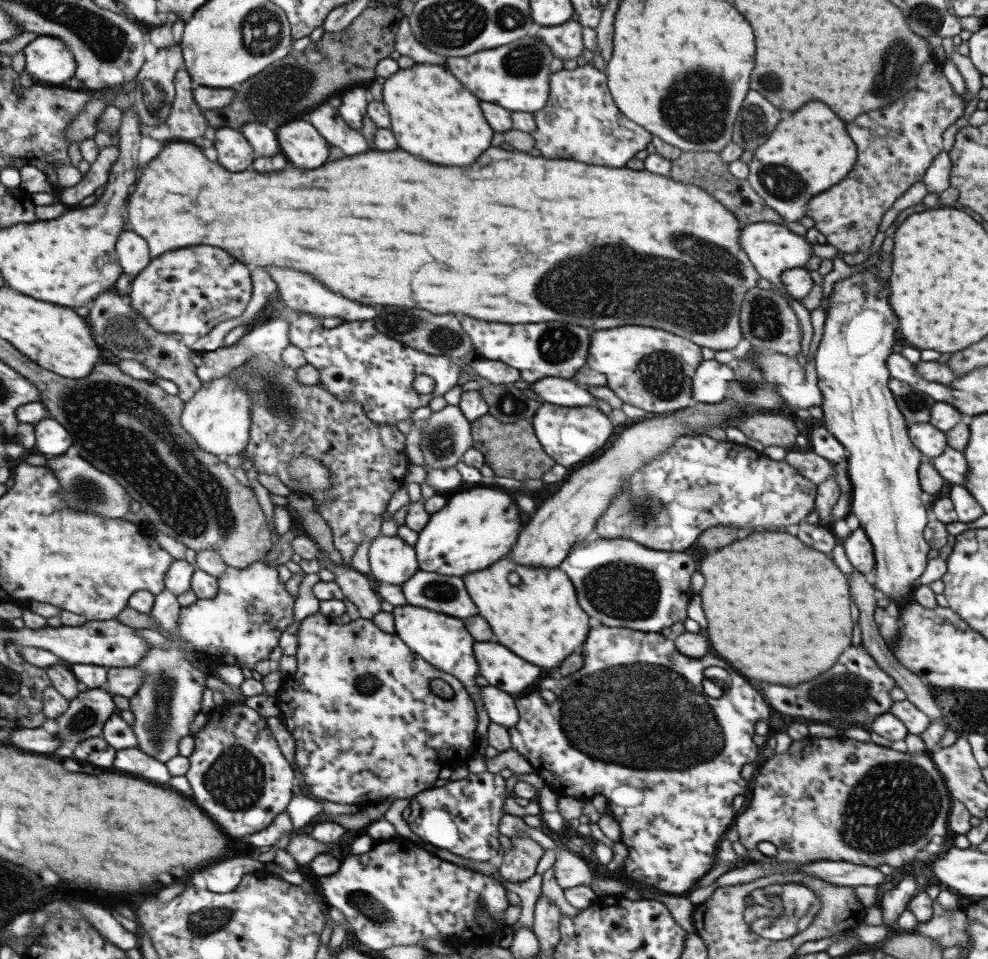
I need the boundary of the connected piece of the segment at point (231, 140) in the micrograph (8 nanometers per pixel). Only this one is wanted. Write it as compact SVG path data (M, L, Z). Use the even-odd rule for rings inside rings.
M219 128L215 132L213 146L217 150L217 162L229 172L245 170L247 166L251 166L251 160L255 158L247 140L231 128Z

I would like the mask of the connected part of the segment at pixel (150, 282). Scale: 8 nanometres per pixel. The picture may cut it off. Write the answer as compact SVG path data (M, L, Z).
M193 246L162 252L132 278L128 297L131 308L147 325L163 334L191 334L201 338L215 325L241 317L250 299L249 268L235 262L221 248Z

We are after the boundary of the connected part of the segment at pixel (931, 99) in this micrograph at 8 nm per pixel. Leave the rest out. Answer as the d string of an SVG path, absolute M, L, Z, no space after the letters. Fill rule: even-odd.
M931 56L919 69L913 90L897 98L891 105L861 114L853 122L849 122L845 128L857 146L855 164L845 175L845 179L827 191L812 196L804 210L804 216L813 220L815 230L823 234L826 244L831 244L844 255L868 250L883 213L913 184L921 182L933 158L942 151L941 134L949 124L963 115L964 109L962 98L951 89L942 74L942 66Z

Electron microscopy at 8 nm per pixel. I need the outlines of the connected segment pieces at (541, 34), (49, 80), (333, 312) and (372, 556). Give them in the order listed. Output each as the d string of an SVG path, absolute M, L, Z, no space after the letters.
M575 18L557 26L541 26L535 35L560 61L575 59L583 53L581 25Z
M37 35L35 40L25 45L22 50L25 66L24 71L31 76L33 83L49 86L60 86L74 76L75 61L72 59L69 48L61 40L47 35Z
M269 266L267 268L269 274L276 284L277 296L283 300L284 304L290 311L299 310L305 314L311 314L313 317L317 317L319 320L325 318L339 318L342 323L372 320L377 316L373 308L369 306L361 306L361 304L355 304L351 300L345 300L329 290L325 290L319 282L315 282L313 278L301 274L301 272L293 272L293 270L279 270L279 268L273 268Z
M377 536L370 541L368 564L379 583L401 585L417 570L414 549L397 536Z

